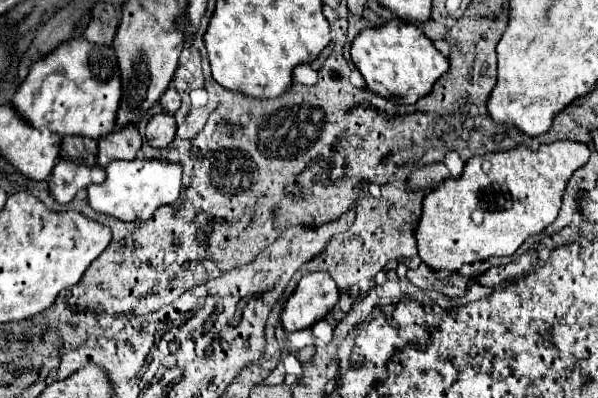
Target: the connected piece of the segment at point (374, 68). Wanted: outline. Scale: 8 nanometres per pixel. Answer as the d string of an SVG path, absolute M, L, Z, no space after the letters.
M393 18L377 28L361 30L351 42L351 60L371 92L401 104L415 104L419 98L427 96L433 84L449 70L447 58L433 46L423 30L401 18Z

